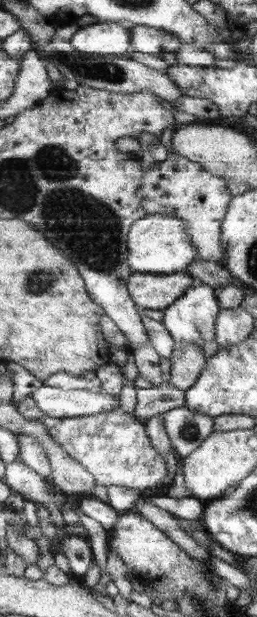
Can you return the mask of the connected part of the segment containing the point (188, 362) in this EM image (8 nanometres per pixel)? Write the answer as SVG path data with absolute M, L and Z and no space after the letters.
M177 343L170 357L170 382L179 389L191 389L208 366L208 358L200 345Z

